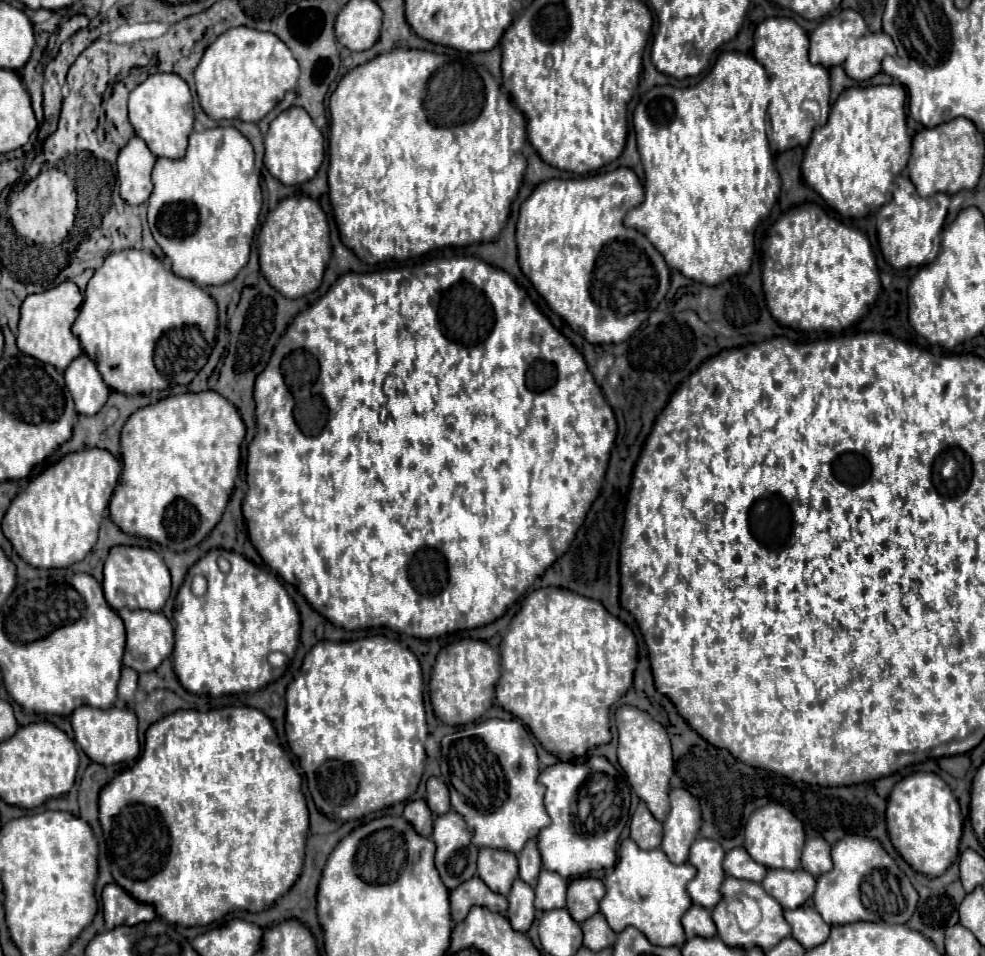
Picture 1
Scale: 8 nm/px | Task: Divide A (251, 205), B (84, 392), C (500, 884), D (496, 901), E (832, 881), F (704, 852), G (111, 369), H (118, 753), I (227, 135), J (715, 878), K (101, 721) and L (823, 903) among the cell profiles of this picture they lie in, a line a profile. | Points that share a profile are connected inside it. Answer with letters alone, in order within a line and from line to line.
A I
B
C
D
E L
F J
G
H K

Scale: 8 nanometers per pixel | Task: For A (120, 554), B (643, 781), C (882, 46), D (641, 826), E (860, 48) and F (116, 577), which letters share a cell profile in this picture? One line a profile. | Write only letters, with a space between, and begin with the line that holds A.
A F
B
C E
D

